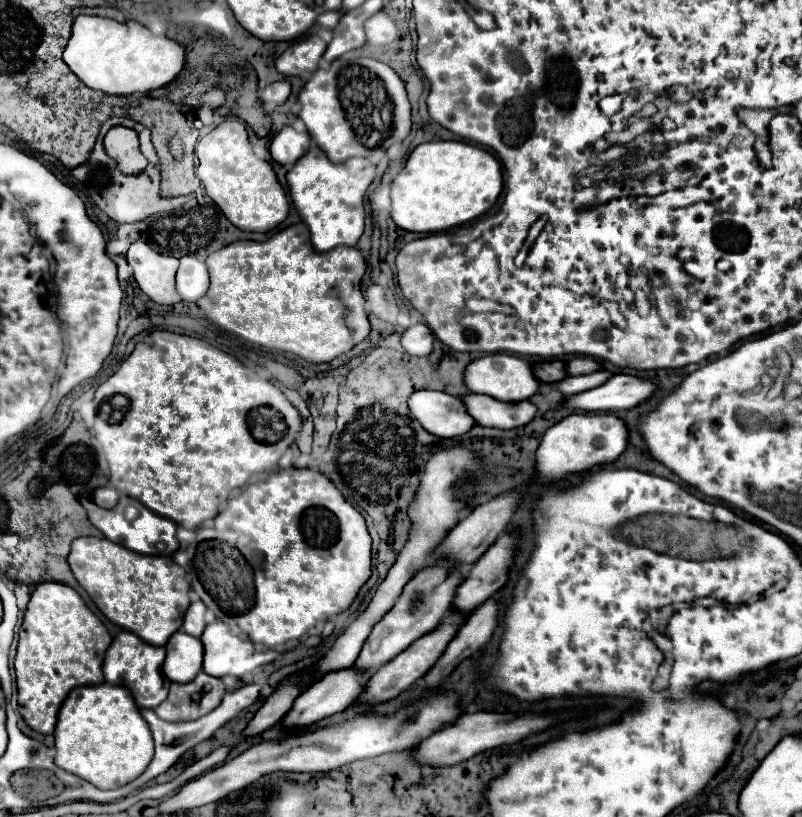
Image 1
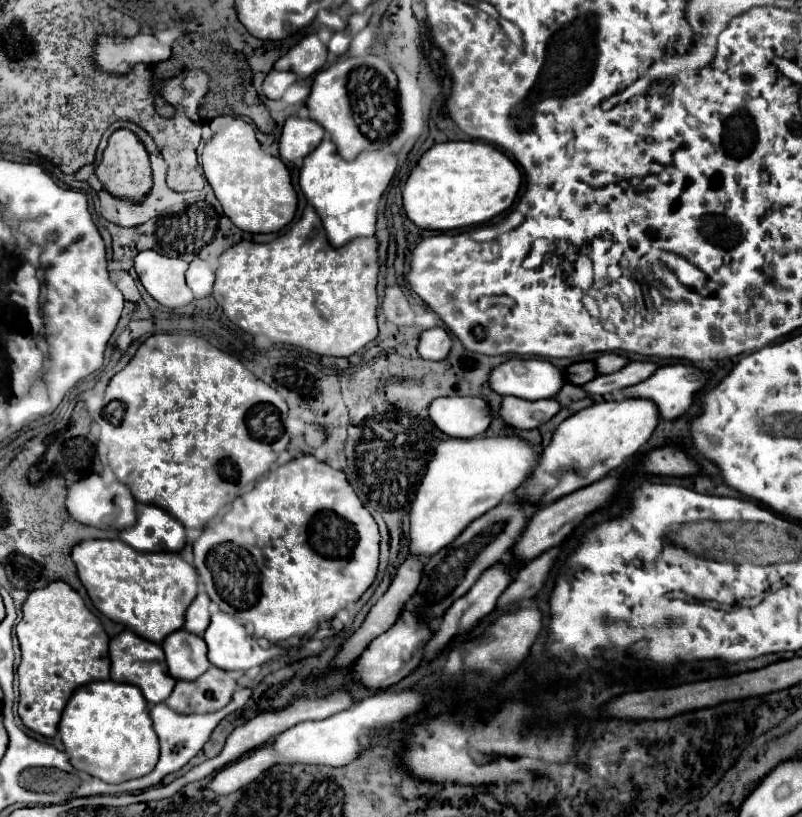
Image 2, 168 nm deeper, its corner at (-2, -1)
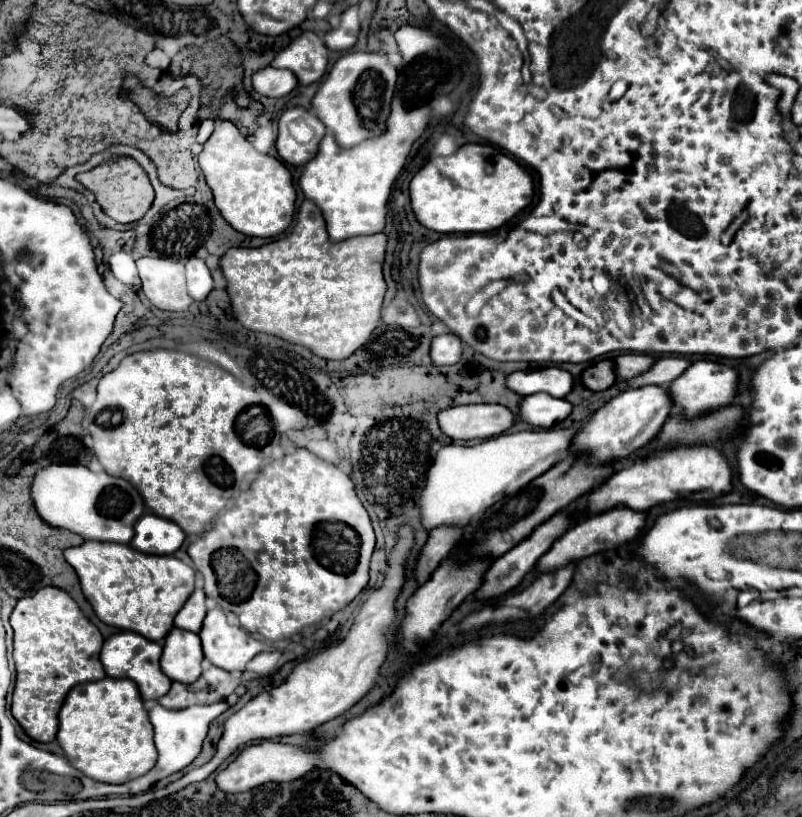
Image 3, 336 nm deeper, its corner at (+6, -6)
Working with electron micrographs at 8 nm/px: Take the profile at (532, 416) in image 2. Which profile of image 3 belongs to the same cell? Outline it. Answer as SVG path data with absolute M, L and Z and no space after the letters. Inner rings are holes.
M531 394L521 400L519 416L541 428L553 428L557 422L563 422L573 410L573 404L563 398L549 398L549 394Z

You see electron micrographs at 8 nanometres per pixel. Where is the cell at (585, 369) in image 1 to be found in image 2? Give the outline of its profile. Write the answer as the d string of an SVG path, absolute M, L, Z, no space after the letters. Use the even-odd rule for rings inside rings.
M605 353L595 359L595 365L597 365L597 373L601 373L601 375L615 373L615 371L619 371L619 367L627 365L627 359L621 355L615 355L615 353Z

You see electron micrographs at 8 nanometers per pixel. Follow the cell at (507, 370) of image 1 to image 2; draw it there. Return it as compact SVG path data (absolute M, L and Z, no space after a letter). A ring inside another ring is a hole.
M511 357L489 373L489 387L499 395L513 395L527 401L551 399L563 387L561 371L543 359Z

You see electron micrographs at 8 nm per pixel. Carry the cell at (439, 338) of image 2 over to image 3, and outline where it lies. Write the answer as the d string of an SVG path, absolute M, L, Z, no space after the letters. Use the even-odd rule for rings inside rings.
M455 334L435 336L431 342L431 360L435 366L457 364L463 354L463 342Z

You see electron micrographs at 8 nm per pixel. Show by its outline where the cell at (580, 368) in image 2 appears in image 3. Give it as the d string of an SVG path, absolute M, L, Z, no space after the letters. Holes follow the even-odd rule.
M601 360L601 362L597 362L595 366L591 366L591 368L587 368L583 372L581 380L591 390L607 390L617 380L615 362L613 360Z

